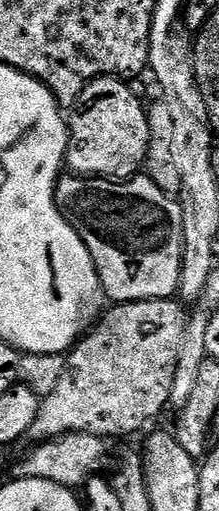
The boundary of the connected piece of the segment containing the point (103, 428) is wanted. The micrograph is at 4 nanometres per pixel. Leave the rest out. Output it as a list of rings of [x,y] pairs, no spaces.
[[[172,297],[115,303],[112,311],[108,310],[94,324],[93,330],[84,334],[71,348],[66,356],[67,364],[65,373],[61,373],[61,381],[57,381],[53,393],[42,396],[30,438],[35,441],[54,441],[60,435],[72,433],[100,437],[131,435],[141,430],[150,419],[157,418],[163,410],[168,410],[173,393],[173,377],[179,364],[179,349],[183,345],[189,322],[189,315],[179,308],[178,302],[178,298]]]

